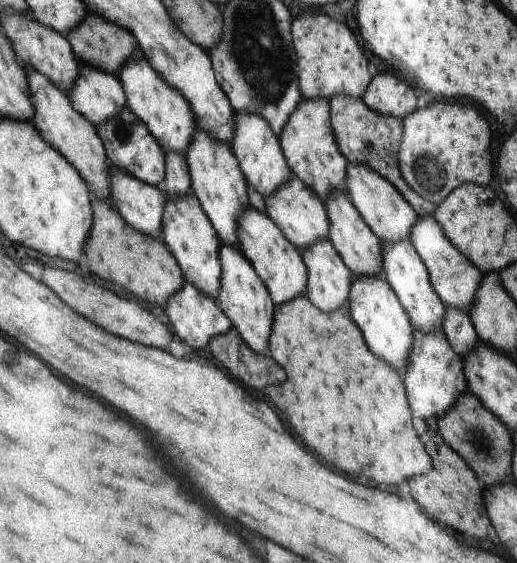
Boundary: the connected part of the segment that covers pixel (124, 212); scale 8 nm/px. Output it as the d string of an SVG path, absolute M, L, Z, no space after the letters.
M111 167L110 203L135 230L159 237L167 196L162 188L141 182L126 170Z

